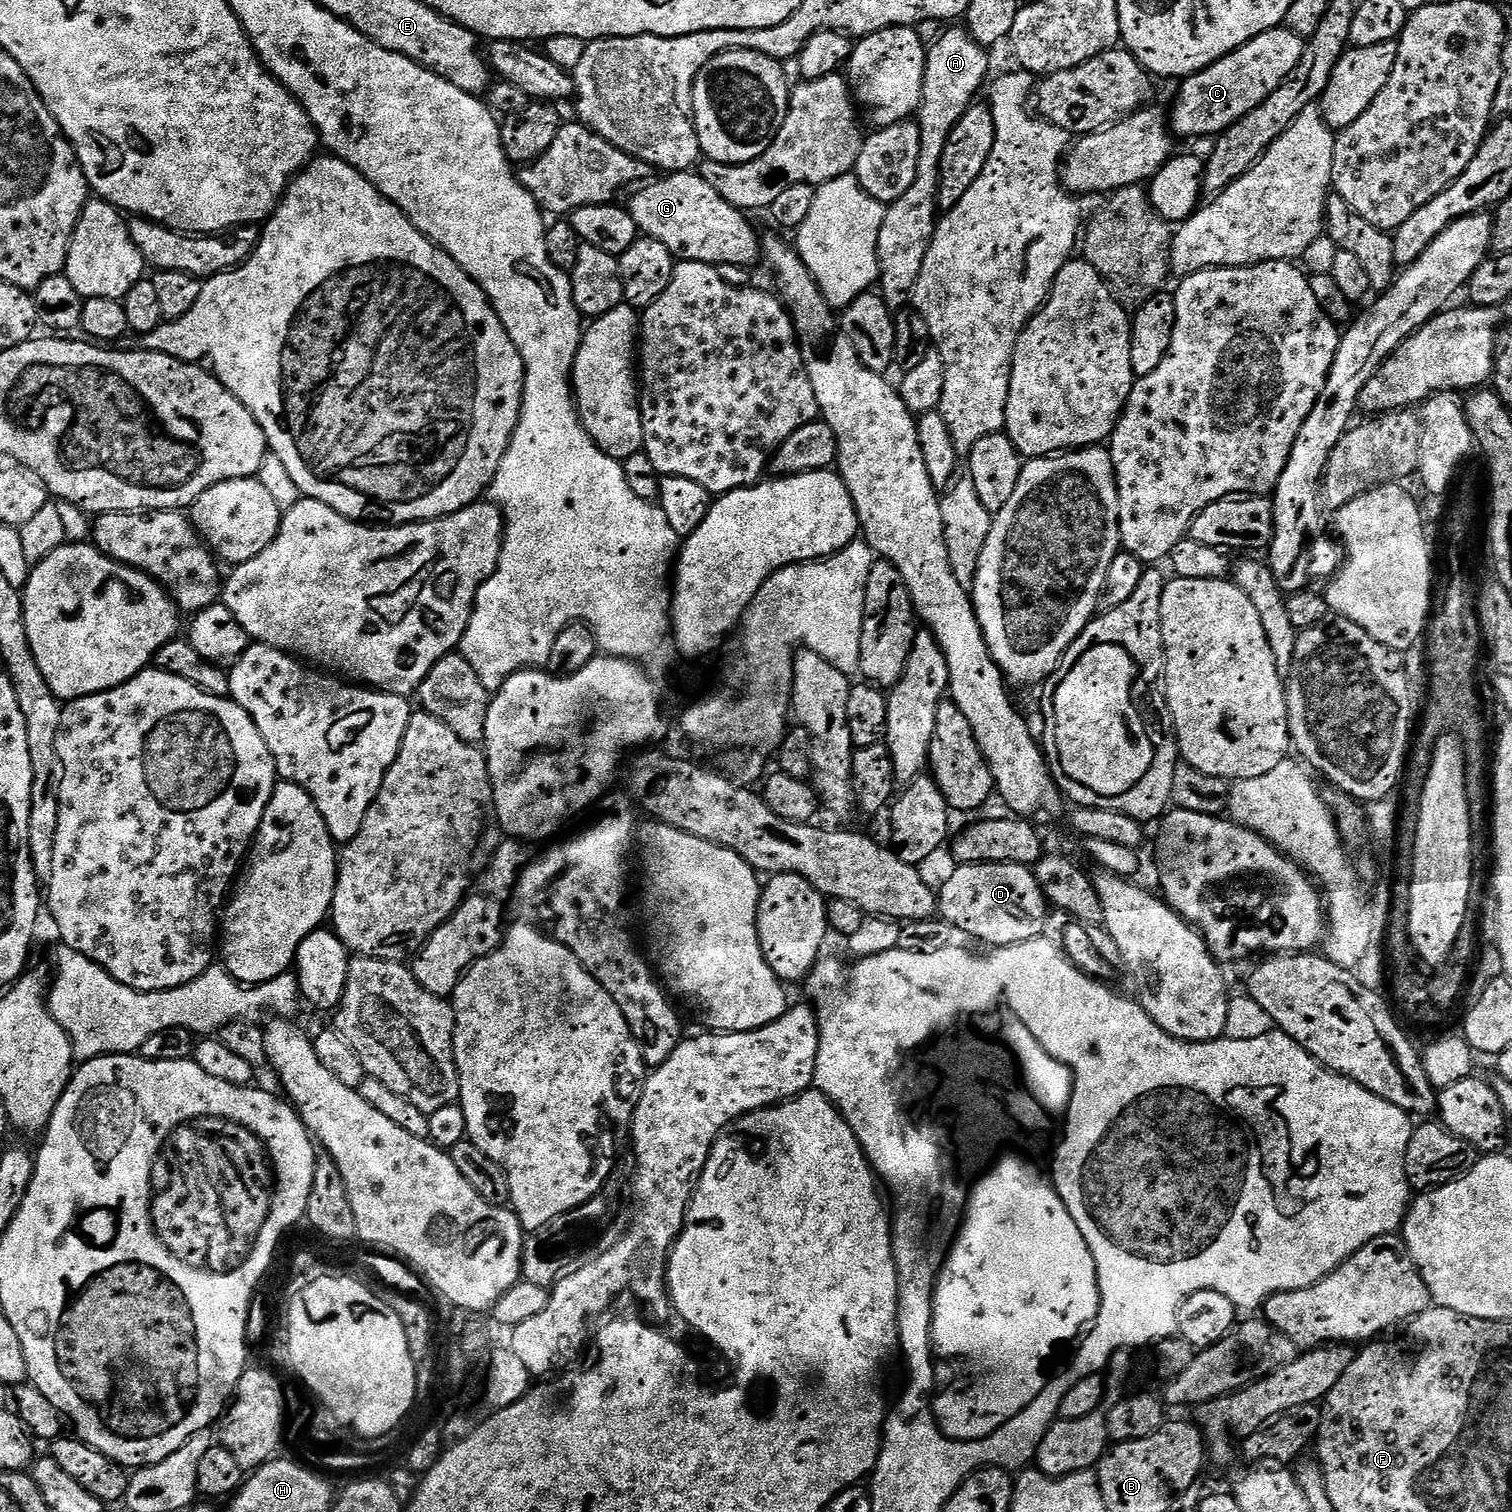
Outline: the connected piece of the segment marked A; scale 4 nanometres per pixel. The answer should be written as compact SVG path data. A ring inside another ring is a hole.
M956 26L945 27L939 38L927 45L924 54L922 98L918 115L915 117L922 138L922 150L918 150L918 174L914 174L910 190L906 190L902 198L887 205L882 228L878 233L878 288L884 301L893 310L905 307L915 293L922 266L926 262L926 250L930 250L930 242L936 233L940 208L940 167L946 142L954 126L958 126L962 114L966 114L966 110L970 110L970 106L977 103L979 96L976 95L979 94L980 87L982 92L989 79L989 49L982 47L974 39L967 27L952 27Z

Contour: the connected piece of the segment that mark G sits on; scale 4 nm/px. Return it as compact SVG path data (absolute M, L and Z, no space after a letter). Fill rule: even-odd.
M695 171L673 172L661 175L643 186L637 187L631 193L632 201L626 204L627 210L634 218L637 229L643 235L662 242L673 254L677 261L693 260L703 264L717 266L720 264L737 264L739 267L751 269L755 260L759 261L762 256L762 236L752 229L752 224L747 220L745 213L736 208L710 182L706 182Z

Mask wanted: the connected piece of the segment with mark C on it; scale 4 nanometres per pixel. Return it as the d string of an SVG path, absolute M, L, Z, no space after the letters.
M1283 26L1271 28L1258 34L1258 38L1246 42L1238 50L1226 54L1218 62L1206 66L1206 70L1195 72L1193 76L1183 77L1179 81L1180 89L1176 92L1176 101L1172 104L1172 112L1170 111L1171 131L1177 137L1209 136L1209 138L1215 138L1219 136L1234 122L1238 122L1238 118L1250 114L1250 110L1254 110L1259 104L1266 102L1266 98L1270 98L1270 94L1274 94L1274 90L1278 90L1278 86L1282 86L1282 82L1290 79L1298 62L1302 62L1305 47L1305 37L1294 34L1289 28Z

